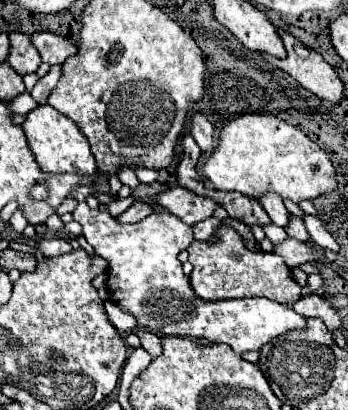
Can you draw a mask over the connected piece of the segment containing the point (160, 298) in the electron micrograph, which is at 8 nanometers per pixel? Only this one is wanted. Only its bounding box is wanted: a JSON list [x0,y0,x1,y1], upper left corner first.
[73,203,307,355]

